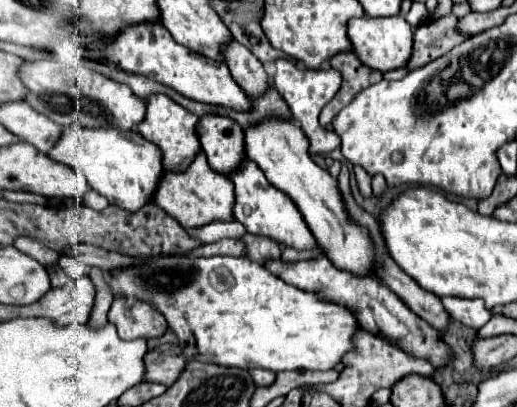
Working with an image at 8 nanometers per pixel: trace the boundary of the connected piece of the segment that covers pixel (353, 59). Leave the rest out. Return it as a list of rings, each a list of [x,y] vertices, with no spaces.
[[[351,50],[339,52],[333,58],[329,58],[329,66],[341,70],[343,84],[341,84],[341,90],[335,94],[335,98],[329,102],[329,106],[325,106],[325,110],[321,112],[321,126],[329,126],[331,118],[335,118],[335,114],[343,106],[347,106],[361,90],[365,90],[371,84],[381,82],[383,78],[381,72],[369,70],[367,66],[363,66]]]

